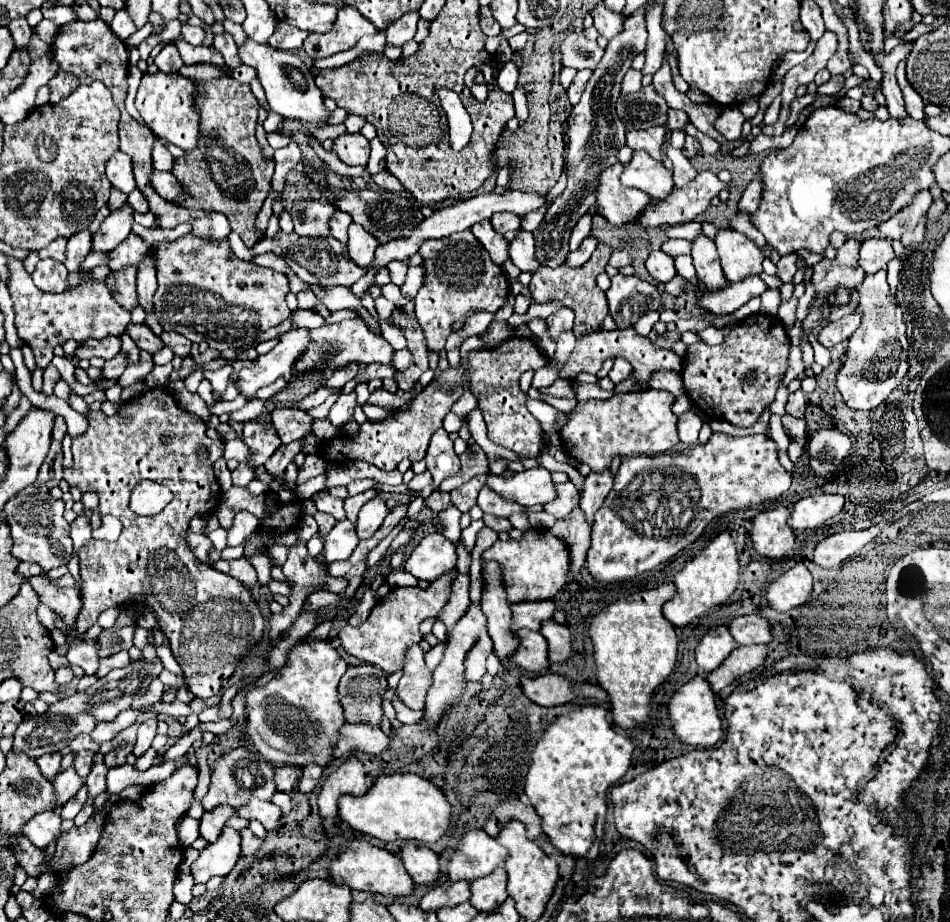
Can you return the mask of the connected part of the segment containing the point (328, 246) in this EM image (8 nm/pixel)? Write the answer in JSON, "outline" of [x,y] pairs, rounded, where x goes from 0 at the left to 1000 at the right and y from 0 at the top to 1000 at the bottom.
{"outline":[[[294,249],[287,258],[277,258],[271,265],[271,275],[287,273],[300,282],[300,286],[323,308],[340,308],[340,310],[369,310],[380,299],[384,299],[384,293],[365,284],[365,275],[361,275],[363,265],[353,260],[351,256],[332,258],[332,256],[315,256],[315,254],[300,254]]]}

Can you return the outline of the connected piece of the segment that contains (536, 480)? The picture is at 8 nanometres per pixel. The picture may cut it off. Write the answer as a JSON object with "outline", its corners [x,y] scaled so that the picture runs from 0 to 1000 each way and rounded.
{"outline":[[[574,508],[551,510],[538,518],[513,516],[513,527],[532,542],[540,542],[548,549],[576,547],[584,540],[584,525],[580,521],[580,512]]]}

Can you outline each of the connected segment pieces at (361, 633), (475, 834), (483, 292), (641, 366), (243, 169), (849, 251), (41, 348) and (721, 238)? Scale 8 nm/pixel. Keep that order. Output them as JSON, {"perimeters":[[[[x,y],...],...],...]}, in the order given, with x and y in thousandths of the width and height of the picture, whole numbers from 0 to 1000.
{"perimeters":[[[[479,620],[466,623],[460,631],[456,631],[449,640],[437,638],[412,638],[407,646],[397,651],[395,659],[391,662],[388,670],[376,679],[363,677],[357,681],[357,694],[365,709],[378,714],[380,718],[399,722],[405,731],[416,731],[424,722],[424,703],[433,696],[439,696],[439,679],[447,670],[458,670],[460,664],[468,657],[475,646],[475,629]]],[[[489,898],[485,913],[479,918],[479,924],[473,931],[473,939],[471,939],[471,950],[475,954],[500,954],[506,952],[511,948],[517,948],[517,944],[521,944],[521,939],[529,939],[534,928],[534,922],[517,907],[511,905],[511,900],[502,900],[502,898]]],[[[496,249],[462,260],[447,260],[441,273],[447,286],[447,304],[437,321],[437,341],[445,354],[452,380],[466,380],[479,347],[489,345],[494,336],[523,338],[527,334],[536,319],[536,304],[529,293],[517,284],[513,271],[504,267],[504,260],[496,254]]],[[[658,356],[658,358],[628,358],[628,360],[618,360],[612,362],[607,367],[607,373],[601,382],[601,386],[597,388],[597,393],[588,399],[588,410],[593,412],[605,412],[609,403],[628,403],[635,395],[635,390],[639,386],[656,386],[662,390],[662,395],[666,397],[666,406],[671,408],[671,416],[681,419],[681,412],[685,408],[685,403],[689,401],[711,401],[715,403],[719,399],[717,395],[717,386],[713,386],[711,382],[704,380],[694,380],[689,377],[689,373],[685,369],[681,369],[679,364],[673,364],[666,356]]],[[[226,85],[220,89],[205,89],[205,119],[209,124],[209,156],[205,163],[195,165],[195,169],[184,171],[184,180],[180,187],[193,202],[195,210],[186,213],[182,221],[195,226],[201,223],[209,228],[235,230],[243,243],[243,249],[247,249],[254,256],[260,269],[266,269],[275,260],[268,247],[268,239],[285,206],[285,193],[287,193],[287,174],[279,174],[275,169],[275,161],[268,150],[273,111],[264,102],[262,91],[254,91],[247,85]]],[[[889,260],[889,265],[881,271],[879,282],[866,280],[856,289],[856,310],[860,315],[860,328],[871,325],[875,317],[879,317],[883,310],[900,312],[904,306],[908,306],[911,295],[902,286],[906,262],[904,260]]],[[[9,280],[7,286],[12,293],[9,299],[9,317],[14,323],[16,336],[16,354],[20,367],[35,380],[37,393],[43,401],[47,401],[56,388],[56,377],[60,373],[68,373],[71,369],[92,369],[92,367],[111,367],[111,364],[127,364],[129,349],[138,347],[138,343],[117,323],[117,315],[108,306],[94,306],[94,295],[87,299],[87,306],[75,317],[49,319],[35,310],[33,299],[26,295],[24,284]]],[[[763,247],[755,252],[753,265],[755,265],[761,297],[767,306],[778,306],[786,299],[803,295],[801,291],[803,275],[795,267],[795,262],[788,260],[784,254]]]]}

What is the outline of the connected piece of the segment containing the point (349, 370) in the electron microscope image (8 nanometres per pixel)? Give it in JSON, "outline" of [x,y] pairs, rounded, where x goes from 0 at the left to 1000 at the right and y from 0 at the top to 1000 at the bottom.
{"outline":[[[367,393],[361,401],[355,401],[348,410],[344,410],[344,419],[346,421],[361,421],[374,406],[376,406],[376,401],[378,401],[378,395],[376,393]]]}

